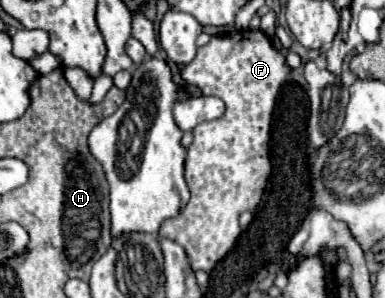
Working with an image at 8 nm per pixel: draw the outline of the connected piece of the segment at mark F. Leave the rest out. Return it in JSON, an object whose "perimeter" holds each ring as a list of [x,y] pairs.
{"perimeter":[[[244,30],[238,36],[212,36],[212,40],[206,46],[198,48],[196,58],[182,70],[184,82],[198,82],[198,88],[204,96],[216,96],[226,104],[226,112],[218,120],[202,122],[194,128],[194,142],[188,148],[188,156],[184,162],[184,176],[192,192],[190,202],[180,210],[176,218],[166,220],[158,230],[158,238],[166,236],[186,250],[194,270],[210,272],[228,254],[228,250],[240,236],[238,216],[248,210],[252,212],[264,194],[272,170],[269,154],[272,110],[276,92],[288,80],[288,74],[290,70],[284,64],[284,54],[278,52],[260,30]]]}

